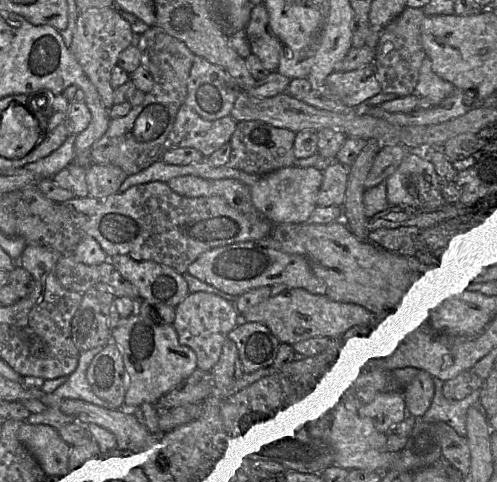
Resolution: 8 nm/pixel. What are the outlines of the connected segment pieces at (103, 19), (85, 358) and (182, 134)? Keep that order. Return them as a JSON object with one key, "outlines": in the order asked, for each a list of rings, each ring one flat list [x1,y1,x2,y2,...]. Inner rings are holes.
{"outlines":[[[112,7,91,8,78,14,77,27,69,47,84,73,95,86,102,104,110,109,113,104,111,71,117,65,119,55,131,45,133,32,130,24]],[[103,347,93,348,81,352,76,370,68,376,68,379,52,394,60,400,76,399,107,408,107,404,92,390,87,380,87,369,95,356]],[[185,103,177,113,167,139,167,149,194,148,207,158,230,142,237,123,230,116,217,120,203,119]]]}

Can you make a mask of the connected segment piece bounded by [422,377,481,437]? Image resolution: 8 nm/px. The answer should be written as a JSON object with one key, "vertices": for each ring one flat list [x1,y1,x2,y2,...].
{"vertices":[[433,377,434,394,422,417,431,422,442,421,449,424,460,435,466,436,466,417,470,406,478,405,481,389,476,389,462,399,447,399,442,393,444,381]]}

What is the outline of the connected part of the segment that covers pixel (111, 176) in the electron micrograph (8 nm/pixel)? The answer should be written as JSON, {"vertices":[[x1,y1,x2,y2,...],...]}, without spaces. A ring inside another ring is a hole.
{"vertices":[[90,165,87,168,86,183,89,197,104,198,117,194,128,175,114,165]]}

